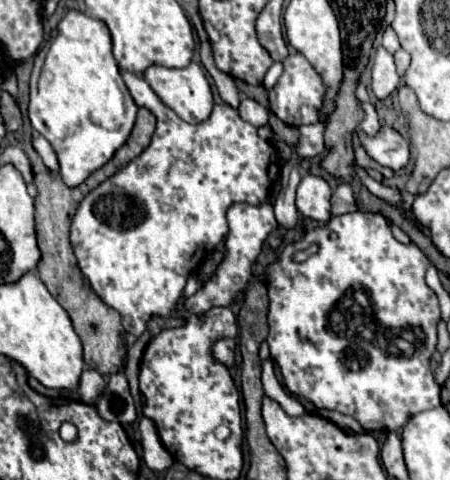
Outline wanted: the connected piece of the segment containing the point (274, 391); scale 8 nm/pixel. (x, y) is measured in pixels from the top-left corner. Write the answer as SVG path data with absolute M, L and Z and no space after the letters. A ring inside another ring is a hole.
M271 358L263 362L263 374L261 374L261 380L263 380L265 394L267 394L271 400L277 400L277 402L281 404L281 408L283 408L289 416L301 416L301 414L303 414L303 406L301 406L295 398L287 396L287 394L283 392L279 380L275 378L275 372L273 372L273 360L271 360ZM291 406L293 406L293 408L299 408L299 412L291 412Z

